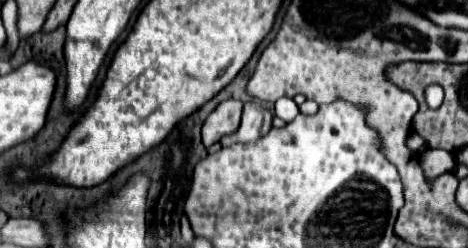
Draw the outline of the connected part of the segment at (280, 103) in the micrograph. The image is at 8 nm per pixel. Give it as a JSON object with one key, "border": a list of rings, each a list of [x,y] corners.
{"border":[[[280,97],[274,105],[276,105],[276,109],[274,109],[276,115],[278,115],[280,119],[284,119],[286,123],[292,121],[292,119],[300,113],[300,111],[298,111],[298,105],[296,105],[294,99],[290,99],[290,97]]]}

